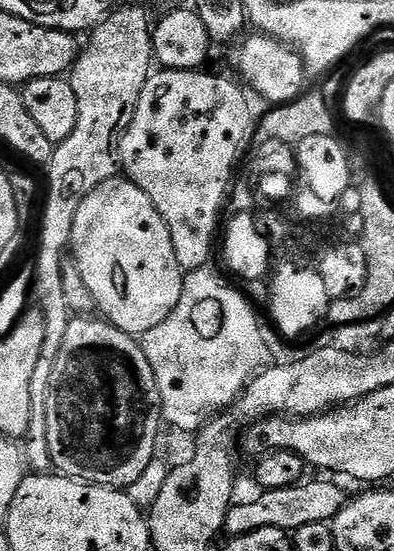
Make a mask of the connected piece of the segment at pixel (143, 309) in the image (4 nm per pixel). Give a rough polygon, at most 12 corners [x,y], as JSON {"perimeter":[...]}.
{"perimeter":[[126,176],[85,196],[69,250],[98,313],[157,328],[185,271]]}

